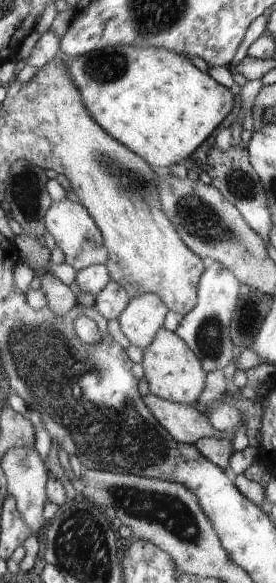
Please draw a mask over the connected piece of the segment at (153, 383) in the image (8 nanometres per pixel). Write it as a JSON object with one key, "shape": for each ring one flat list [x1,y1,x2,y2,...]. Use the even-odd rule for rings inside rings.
{"shape":[[161,327,152,346,144,350,142,365,149,391,160,399,191,406,201,399,206,389,208,373,204,371,201,359,176,332,168,331,165,327]]}

